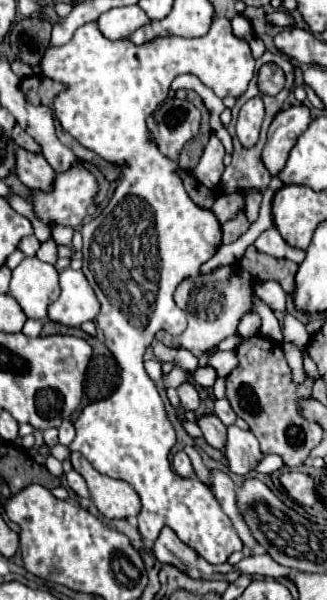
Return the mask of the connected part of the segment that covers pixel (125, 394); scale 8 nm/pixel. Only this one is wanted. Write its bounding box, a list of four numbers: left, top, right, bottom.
[42,17,254,563]

